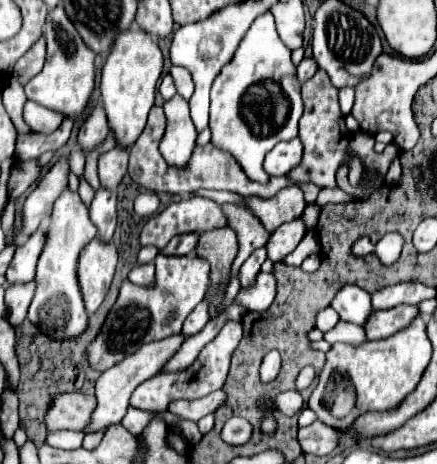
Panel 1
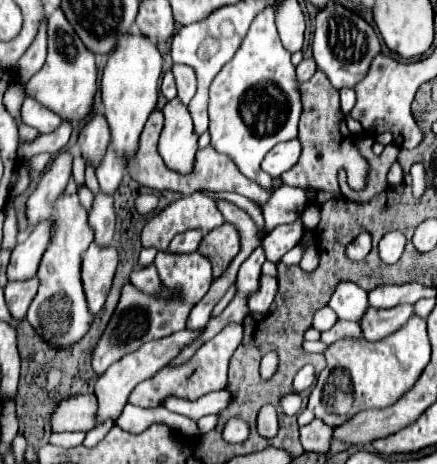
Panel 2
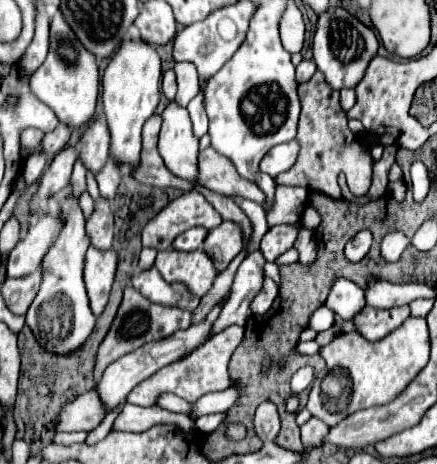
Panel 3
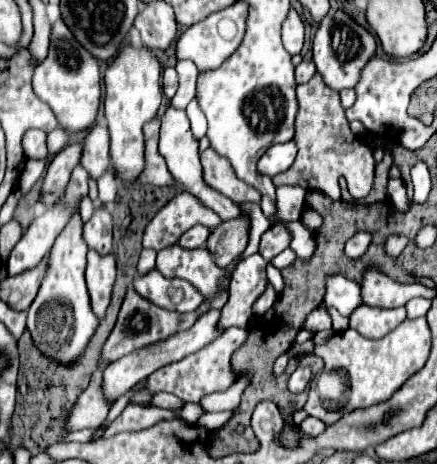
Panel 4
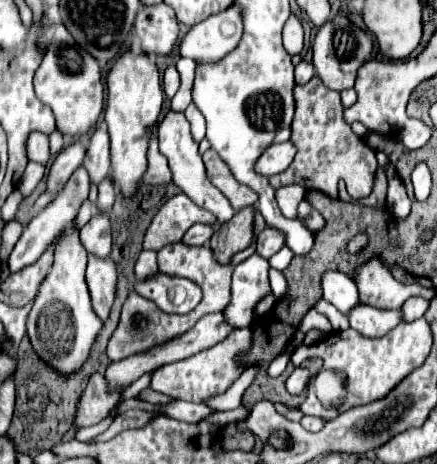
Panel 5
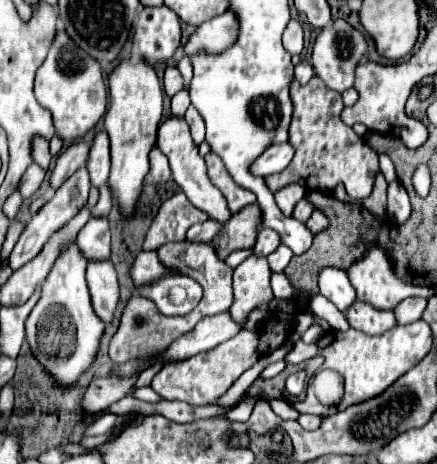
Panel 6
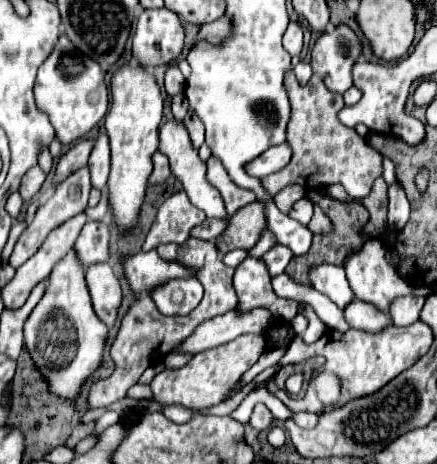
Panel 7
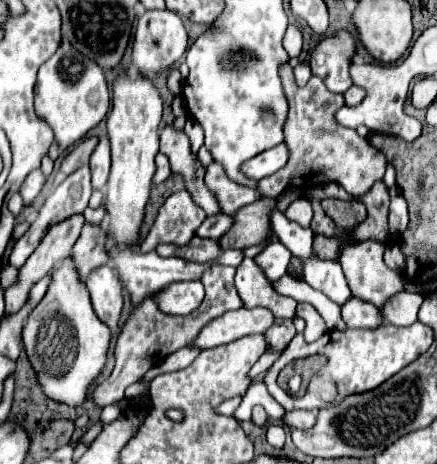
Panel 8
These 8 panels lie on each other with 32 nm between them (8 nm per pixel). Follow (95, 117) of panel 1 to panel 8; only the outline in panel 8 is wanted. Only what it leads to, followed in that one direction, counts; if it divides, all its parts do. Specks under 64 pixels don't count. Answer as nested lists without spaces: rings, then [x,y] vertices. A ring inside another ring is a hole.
[[[100,136],[96,150],[90,156],[90,170],[92,170],[92,188],[104,190],[106,180],[110,174],[110,148],[108,136]]]

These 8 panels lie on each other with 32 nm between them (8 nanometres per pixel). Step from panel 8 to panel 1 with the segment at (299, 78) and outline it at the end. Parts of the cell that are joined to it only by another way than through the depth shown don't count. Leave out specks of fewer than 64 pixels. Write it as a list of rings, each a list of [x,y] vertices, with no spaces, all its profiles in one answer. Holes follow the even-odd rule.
[[[304,58],[300,64],[298,64],[298,80],[300,82],[306,82],[308,78],[312,78],[318,70],[318,64],[314,62],[314,58]]]

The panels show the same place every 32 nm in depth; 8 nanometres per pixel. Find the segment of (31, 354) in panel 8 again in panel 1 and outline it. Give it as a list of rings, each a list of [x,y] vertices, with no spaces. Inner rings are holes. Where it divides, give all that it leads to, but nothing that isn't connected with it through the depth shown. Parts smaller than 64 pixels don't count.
[[[64,188],[64,192],[54,202],[50,216],[50,226],[46,230],[46,244],[40,252],[36,268],[36,294],[28,310],[28,320],[44,330],[48,336],[64,340],[74,338],[86,330],[88,314],[82,302],[82,294],[76,278],[76,264],[82,248],[96,236],[96,226],[90,222],[88,208],[80,200],[78,192]]]

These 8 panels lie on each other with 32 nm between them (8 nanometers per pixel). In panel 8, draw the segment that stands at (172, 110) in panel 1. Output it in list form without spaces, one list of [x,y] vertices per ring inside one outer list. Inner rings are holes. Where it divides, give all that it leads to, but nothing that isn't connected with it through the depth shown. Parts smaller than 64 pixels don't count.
[[[166,124],[160,132],[160,152],[170,158],[170,166],[174,174],[180,174],[186,182],[186,190],[190,192],[192,200],[208,214],[216,216],[222,214],[220,204],[214,198],[214,192],[210,192],[204,184],[206,170],[200,164],[198,156],[190,150],[190,140],[184,130],[174,128],[172,124]]]

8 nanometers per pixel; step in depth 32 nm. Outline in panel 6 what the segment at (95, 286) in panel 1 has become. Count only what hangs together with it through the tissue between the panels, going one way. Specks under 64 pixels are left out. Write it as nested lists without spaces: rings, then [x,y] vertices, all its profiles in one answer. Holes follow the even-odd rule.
[[[88,260],[86,282],[92,296],[92,306],[96,316],[108,324],[112,320],[118,302],[118,280],[116,270],[110,260]]]

